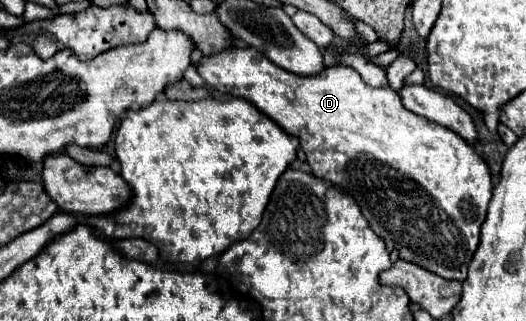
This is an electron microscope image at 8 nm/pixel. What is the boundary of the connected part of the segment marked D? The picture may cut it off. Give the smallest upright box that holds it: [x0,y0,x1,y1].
[193,47,491,281]

